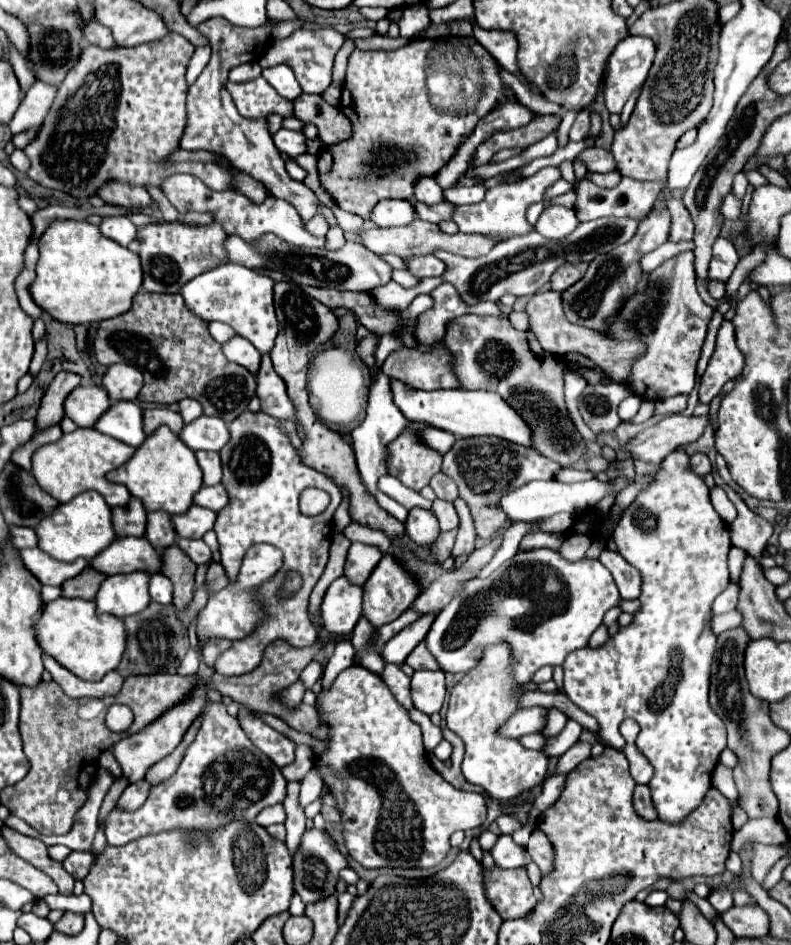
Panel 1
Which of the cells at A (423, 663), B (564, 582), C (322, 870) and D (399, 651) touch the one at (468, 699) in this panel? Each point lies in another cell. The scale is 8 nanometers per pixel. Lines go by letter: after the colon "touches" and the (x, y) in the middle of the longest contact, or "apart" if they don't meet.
A: apart
B: touches (508, 664)
C: apart
D: apart

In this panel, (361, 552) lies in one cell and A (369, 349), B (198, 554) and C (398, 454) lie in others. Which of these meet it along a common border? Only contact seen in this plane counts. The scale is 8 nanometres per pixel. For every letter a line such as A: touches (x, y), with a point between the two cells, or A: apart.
A: apart
B: apart
C: apart

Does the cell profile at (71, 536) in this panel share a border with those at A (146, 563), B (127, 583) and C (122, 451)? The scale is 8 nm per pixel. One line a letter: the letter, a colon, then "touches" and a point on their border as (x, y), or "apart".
A: touches (103, 549)
B: apart
C: touches (85, 491)

